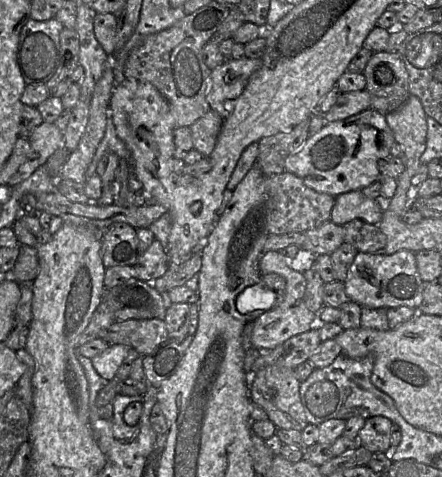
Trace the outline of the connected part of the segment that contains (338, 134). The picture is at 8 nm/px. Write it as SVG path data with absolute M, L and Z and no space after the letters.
M369 108L345 120L325 125L309 137L298 152L286 158L284 167L286 172L299 177L307 187L337 197L351 191L362 191L380 181L381 161L390 158L394 143L386 115Z

